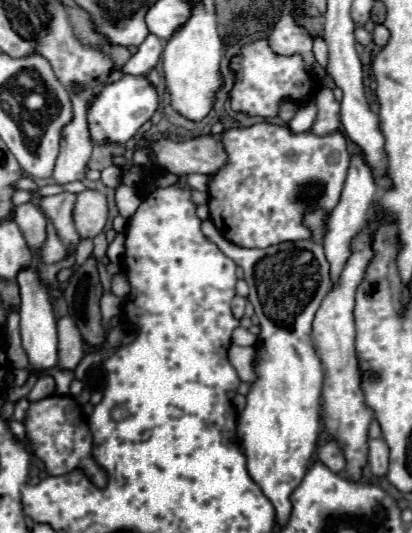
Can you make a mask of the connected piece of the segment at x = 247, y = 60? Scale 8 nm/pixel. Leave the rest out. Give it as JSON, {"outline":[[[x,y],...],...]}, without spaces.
{"outline":[[[258,38],[254,42],[248,42],[242,46],[240,54],[232,56],[230,66],[234,72],[234,86],[230,90],[230,106],[234,112],[242,112],[248,116],[260,116],[260,118],[276,118],[282,102],[308,102],[312,100],[320,90],[322,82],[312,72],[306,70],[304,58],[300,54],[282,56],[276,54],[268,38]]]}

